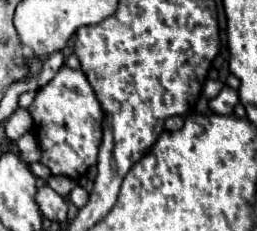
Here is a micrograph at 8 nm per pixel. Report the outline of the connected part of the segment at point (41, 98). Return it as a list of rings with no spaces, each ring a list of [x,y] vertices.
[[[61,67],[57,75],[37,91],[29,111],[35,121],[35,135],[41,147],[41,163],[47,165],[53,175],[65,175],[75,181],[81,179],[87,169],[97,163],[103,123],[101,105],[83,71]]]

